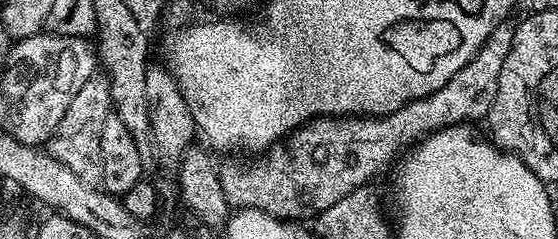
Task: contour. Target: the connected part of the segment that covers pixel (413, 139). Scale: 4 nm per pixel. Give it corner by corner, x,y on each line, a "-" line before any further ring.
504,22
496,26
493,34
489,34
483,48
469,61
441,90
429,94
420,100
409,102
405,107
391,112
388,116
378,118
334,118
320,117
299,125
282,142
272,144
251,165
242,164
239,160
231,160
228,164
218,165
221,178
221,190
225,194
228,205
232,209
259,208
271,216
292,222
307,222
329,210
340,198
345,198
353,190
364,187
378,172
394,165
404,150
418,145
422,136
430,137
442,128
450,128
453,124
467,124
482,121
497,98
497,86
501,82
501,70
505,67
505,58
509,58
509,46
513,46
514,27

